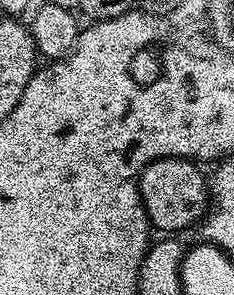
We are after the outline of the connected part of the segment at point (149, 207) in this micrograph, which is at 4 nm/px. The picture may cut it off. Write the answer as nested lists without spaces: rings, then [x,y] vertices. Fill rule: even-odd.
[[[168,156],[151,162],[141,172],[141,204],[145,208],[148,223],[152,227],[154,224],[161,234],[181,234],[177,232],[191,227],[193,223],[196,225],[206,215],[211,188],[206,173],[204,176],[197,168],[200,167],[194,161]]]

